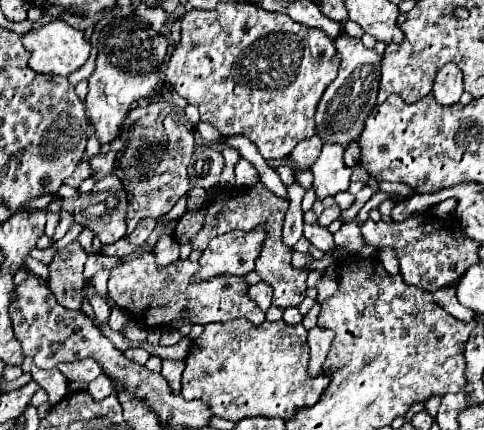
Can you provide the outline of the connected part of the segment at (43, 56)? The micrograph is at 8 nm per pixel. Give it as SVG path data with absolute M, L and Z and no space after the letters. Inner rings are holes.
M50 21L40 29L34 29L22 37L24 47L30 51L28 67L36 73L50 73L50 75L70 75L72 71L80 69L88 55L90 55L90 43L84 39L84 31L70 27L66 21Z

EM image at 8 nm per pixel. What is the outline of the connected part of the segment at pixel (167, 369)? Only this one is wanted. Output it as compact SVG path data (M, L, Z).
M162 359L162 375L164 375L164 379L168 381L168 385L170 385L170 389L174 393L180 393L181 378L184 369L184 360Z

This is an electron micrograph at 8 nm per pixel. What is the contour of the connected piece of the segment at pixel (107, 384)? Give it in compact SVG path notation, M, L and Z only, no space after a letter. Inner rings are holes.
M102 373L98 379L94 379L94 381L88 385L88 393L90 393L96 401L102 401L102 399L106 399L108 395L114 393L114 385L112 385L112 381Z

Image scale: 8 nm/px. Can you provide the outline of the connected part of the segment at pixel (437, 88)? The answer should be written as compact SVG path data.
M448 63L446 67L442 67L436 75L434 81L434 97L438 103L442 105L454 105L458 103L460 95L464 93L464 83L462 83L462 71L454 65Z

